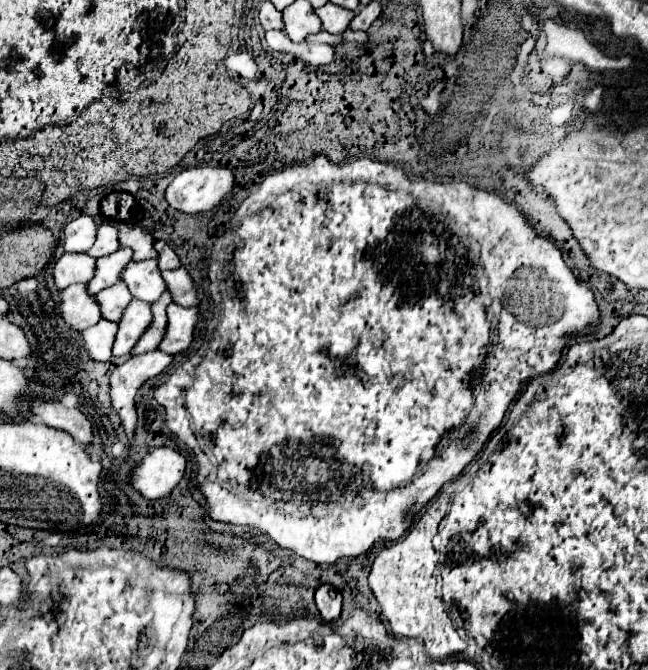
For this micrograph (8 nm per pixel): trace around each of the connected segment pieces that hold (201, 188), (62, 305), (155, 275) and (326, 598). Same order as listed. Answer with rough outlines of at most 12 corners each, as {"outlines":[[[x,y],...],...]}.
{"outlines":[[[227,168],[175,176],[167,204],[183,214],[213,210],[233,188]],[[85,284],[59,294],[59,316],[71,330],[99,322]],[[157,260],[127,264],[121,280],[133,298],[155,302],[165,292]],[[331,584],[315,590],[315,604],[325,622],[341,614],[341,592]]]}

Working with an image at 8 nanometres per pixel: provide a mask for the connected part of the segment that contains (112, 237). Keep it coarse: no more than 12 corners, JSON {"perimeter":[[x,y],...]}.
{"perimeter":[[113,222],[99,226],[89,256],[101,258],[119,250],[117,226]]}

